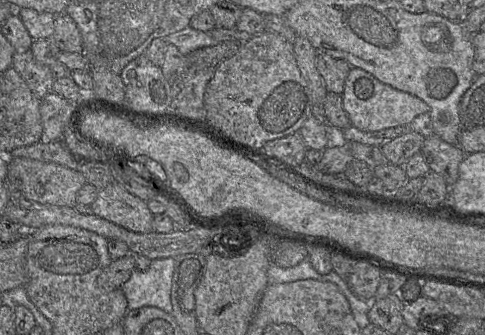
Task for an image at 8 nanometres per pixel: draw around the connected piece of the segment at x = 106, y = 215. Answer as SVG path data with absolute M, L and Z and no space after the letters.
M115 181L98 191L98 196L90 207L94 215L132 232L154 231L154 215L147 202L129 193Z

